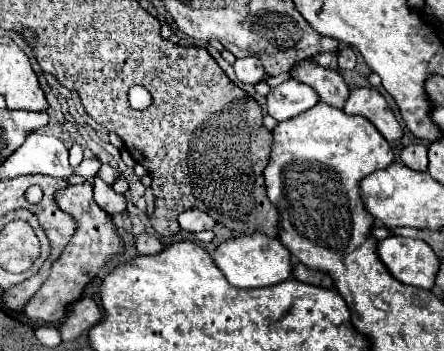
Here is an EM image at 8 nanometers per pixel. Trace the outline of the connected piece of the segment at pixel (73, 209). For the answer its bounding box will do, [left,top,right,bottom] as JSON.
[23,181,123,323]

